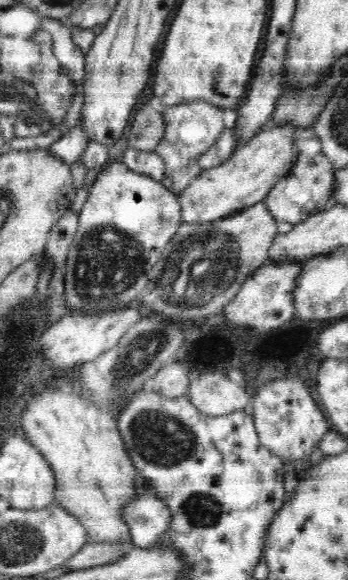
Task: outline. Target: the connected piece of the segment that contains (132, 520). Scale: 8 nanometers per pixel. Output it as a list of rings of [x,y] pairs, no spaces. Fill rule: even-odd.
[[[138,494],[124,505],[123,520],[135,548],[146,549],[160,544],[162,534],[170,527],[171,513],[160,498]]]

